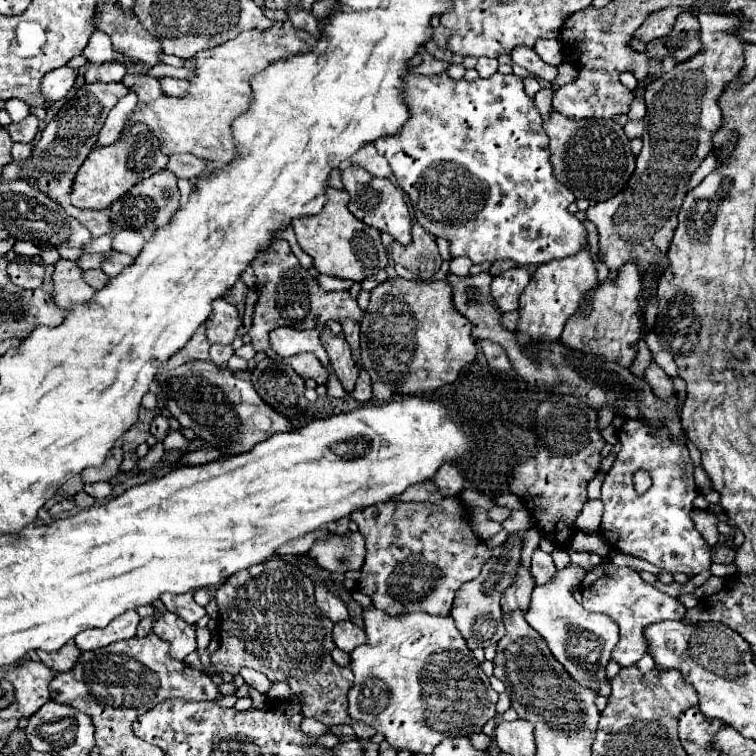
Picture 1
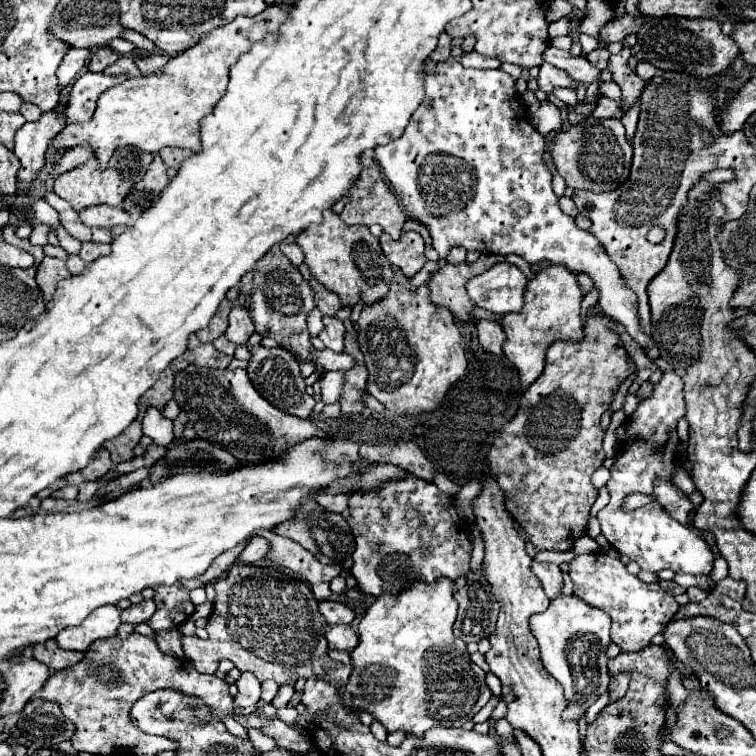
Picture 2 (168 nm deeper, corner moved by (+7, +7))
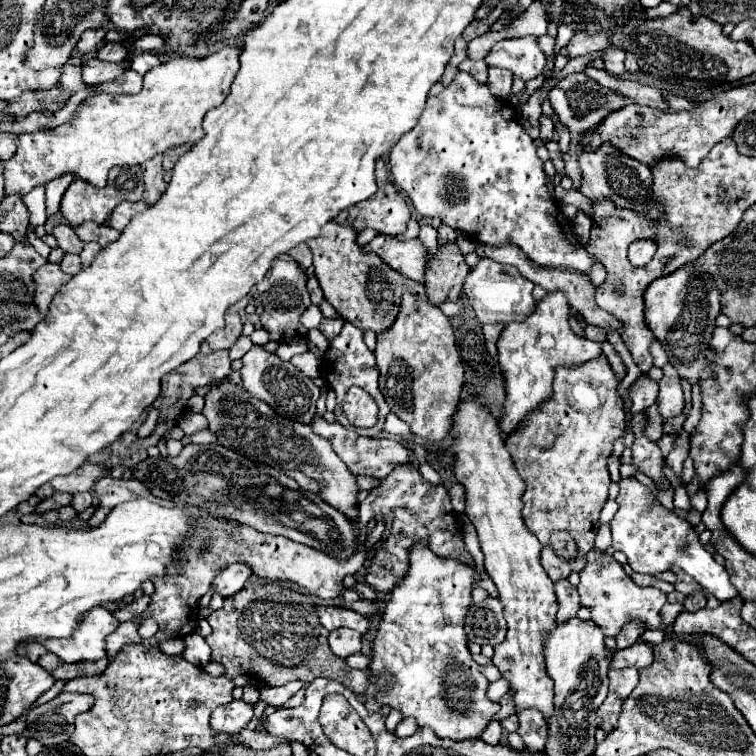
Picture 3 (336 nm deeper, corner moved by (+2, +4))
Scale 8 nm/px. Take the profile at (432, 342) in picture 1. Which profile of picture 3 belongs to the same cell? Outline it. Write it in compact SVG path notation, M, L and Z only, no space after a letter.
M405 293L397 321L377 335L379 389L391 411L411 425L411 431L429 441L441 441L453 423L459 393L465 383L461 355L449 317L429 301L417 301Z

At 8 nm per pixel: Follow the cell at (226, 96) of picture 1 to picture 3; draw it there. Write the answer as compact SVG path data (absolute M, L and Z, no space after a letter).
M229 45L219 51L197 59L197 57L173 57L167 63L161 63L145 73L143 89L137 95L93 95L89 97L79 113L67 123L59 125L53 131L35 131L19 135L17 153L5 163L5 191L7 193L29 193L33 187L47 183L63 173L75 173L75 177L89 181L95 187L103 187L107 183L107 173L115 165L141 165L147 159L163 153L165 149L177 145L195 145L203 137L201 121L205 113L217 105L221 105L229 93L229 85L239 69L241 47Z

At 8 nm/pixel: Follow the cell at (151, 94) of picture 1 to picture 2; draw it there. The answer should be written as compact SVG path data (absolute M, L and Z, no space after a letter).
M122 56L122 58L118 58L112 66L108 66L108 70L104 70L104 74L108 74L108 76L114 76L114 74L126 74L126 76L134 78L134 76L140 74L140 70L136 68L136 64L134 64L132 58Z

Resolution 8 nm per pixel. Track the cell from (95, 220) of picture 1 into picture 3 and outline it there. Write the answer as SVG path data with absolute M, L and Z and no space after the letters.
M125 201L125 203L121 203L121 205L117 205L117 207L113 209L113 213L109 215L109 219L107 219L105 225L113 227L113 229L117 229L117 231L123 231L137 213L145 211L145 207L147 207L147 205L145 205L143 201L139 201L139 203L129 203L129 201Z

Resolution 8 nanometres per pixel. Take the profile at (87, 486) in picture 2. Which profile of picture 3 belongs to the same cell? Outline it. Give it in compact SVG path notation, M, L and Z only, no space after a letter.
M79 493L79 495L75 495L75 497L73 497L71 507L73 507L77 513L81 513L81 511L85 511L85 509L87 509L91 503L93 503L91 493Z

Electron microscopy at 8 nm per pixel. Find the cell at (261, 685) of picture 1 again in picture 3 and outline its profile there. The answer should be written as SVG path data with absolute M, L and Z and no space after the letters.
M233 699L231 703L221 705L221 709L213 711L211 725L217 731L239 733L251 719L253 719L253 705L243 699Z

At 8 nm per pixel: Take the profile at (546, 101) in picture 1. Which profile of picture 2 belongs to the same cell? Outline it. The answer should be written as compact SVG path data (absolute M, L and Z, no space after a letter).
M552 102L540 104L540 108L532 114L532 126L534 126L542 136L554 134L554 132L560 130L560 126L562 126L560 110L558 110Z

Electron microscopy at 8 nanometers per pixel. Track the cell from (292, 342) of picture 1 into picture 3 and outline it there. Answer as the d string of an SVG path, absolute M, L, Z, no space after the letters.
M311 305L311 307L303 313L303 317L301 317L301 323L303 323L307 329L317 329L317 327L321 325L321 321L323 321L323 315L321 315L321 309L319 309L317 305Z

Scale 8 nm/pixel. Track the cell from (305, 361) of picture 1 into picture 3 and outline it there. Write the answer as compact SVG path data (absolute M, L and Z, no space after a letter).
M287 253L279 255L265 279L257 285L259 299L263 303L263 313L261 313L261 325L269 333L271 341L285 341L293 337L303 337L307 335L307 329L301 325L301 313L311 305L309 301L309 291L307 291L307 277L297 261L293 261Z

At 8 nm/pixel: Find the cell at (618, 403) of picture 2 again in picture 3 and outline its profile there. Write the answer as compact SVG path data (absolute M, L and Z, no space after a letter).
M600 262L595 263L587 274L592 283L595 285L596 289L603 283L607 276L605 268Z

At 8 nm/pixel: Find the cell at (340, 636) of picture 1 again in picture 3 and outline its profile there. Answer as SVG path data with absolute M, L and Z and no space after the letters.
M335 629L331 635L329 635L329 647L331 651L337 655L337 657L349 657L357 651L361 651L361 635L353 629Z

